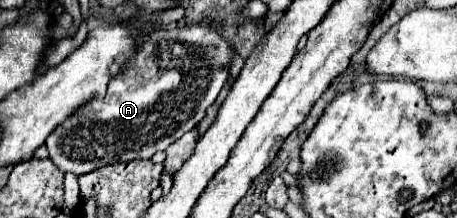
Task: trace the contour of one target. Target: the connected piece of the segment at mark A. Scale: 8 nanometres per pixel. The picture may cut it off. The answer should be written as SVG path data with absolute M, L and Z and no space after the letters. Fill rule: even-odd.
M192 25L182 29L158 29L154 35L142 41L138 53L108 85L104 99L94 99L78 109L70 119L66 119L50 137L46 139L46 147L50 151L50 159L62 169L64 173L84 175L94 169L100 169L110 163L118 161L132 161L132 159L150 159L156 151L166 151L176 139L180 139L186 131L196 127L224 87L228 79L228 65L230 65L230 43L214 29L204 25Z

